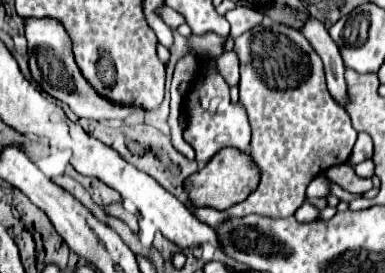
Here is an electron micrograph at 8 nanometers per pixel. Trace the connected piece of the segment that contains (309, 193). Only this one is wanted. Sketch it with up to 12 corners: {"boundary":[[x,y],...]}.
{"boundary":[[318,175],[306,187],[306,197],[328,195],[328,179]]}

